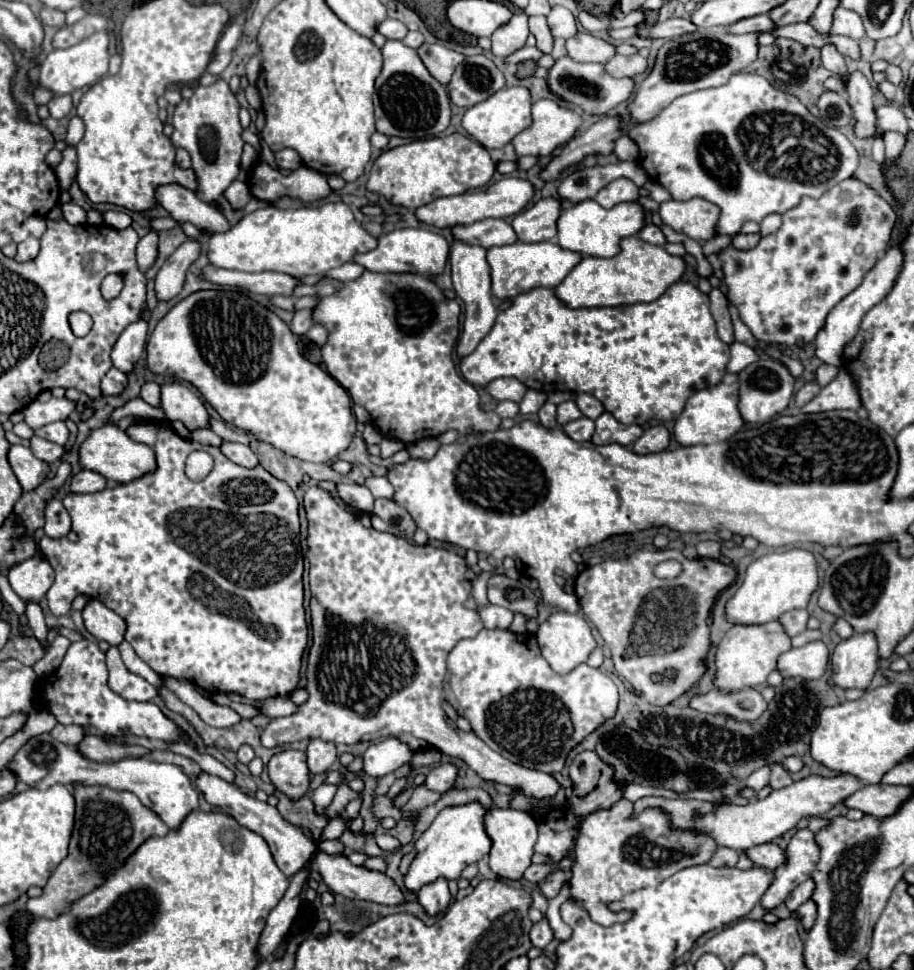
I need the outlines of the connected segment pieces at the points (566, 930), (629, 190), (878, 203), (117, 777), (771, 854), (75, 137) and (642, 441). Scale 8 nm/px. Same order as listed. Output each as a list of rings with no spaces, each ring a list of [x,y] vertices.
[[[563,883],[559,895],[549,901],[547,919],[549,919],[549,923],[551,923],[551,929],[553,929],[553,933],[555,933],[555,939],[559,939],[559,941],[567,941],[567,939],[573,935],[573,929],[571,929],[567,923],[563,923],[563,919],[561,919],[561,915],[559,915],[559,907],[569,899],[569,895],[571,895],[571,893],[569,893],[569,884]]]
[[[617,179],[617,181],[611,181],[607,187],[603,187],[597,195],[595,195],[595,201],[601,205],[601,207],[613,207],[617,203],[623,203],[623,201],[637,201],[639,199],[639,187],[631,181],[631,179]]]
[[[855,177],[831,187],[819,199],[805,197],[801,205],[783,213],[783,225],[775,233],[761,237],[753,249],[741,251],[729,245],[719,253],[723,263],[721,269],[725,273],[727,299],[737,307],[741,321],[759,341],[769,345],[803,347],[815,341],[829,311],[861,285],[867,271],[871,271],[879,257],[887,251],[895,223],[895,209],[875,189]]]
[[[51,735],[33,737],[15,755],[9,769],[15,771],[23,783],[27,783],[29,787],[35,787],[35,789],[49,789],[51,785],[57,785],[57,783],[61,783],[61,785],[79,783],[79,785],[101,785],[101,787],[109,787],[115,791],[135,793],[139,797],[139,801],[147,809],[151,809],[171,831],[179,829],[183,819],[199,807],[199,805],[195,805],[195,787],[193,787],[191,779],[177,765],[155,763],[155,761],[147,761],[143,757],[139,757],[139,759],[127,757],[127,759],[113,761],[113,763],[95,763],[95,761],[85,759],[75,747],[55,741]]]
[[[763,843],[757,847],[751,847],[745,851],[749,855],[749,859],[759,865],[765,867],[769,871],[775,871],[777,867],[787,863],[787,853],[777,845],[777,843]]]
[[[71,117],[69,121],[69,129],[67,129],[67,143],[69,145],[77,145],[81,139],[83,139],[83,133],[85,133],[85,123],[81,117]]]
[[[655,425],[655,427],[649,427],[643,437],[639,437],[635,441],[635,445],[631,447],[635,453],[659,453],[659,451],[665,451],[669,447],[669,441],[671,441],[671,435],[667,431],[665,425]]]

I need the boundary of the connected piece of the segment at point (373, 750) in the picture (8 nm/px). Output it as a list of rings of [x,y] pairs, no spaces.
[[[387,737],[375,745],[371,745],[363,755],[363,771],[373,777],[383,777],[387,773],[393,773],[401,765],[409,763],[413,759],[415,751],[409,749],[407,743],[403,743],[397,737]]]

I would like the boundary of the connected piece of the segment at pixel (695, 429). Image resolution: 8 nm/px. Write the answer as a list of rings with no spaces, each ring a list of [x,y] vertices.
[[[727,373],[721,383],[707,387],[707,389],[701,389],[687,399],[683,413],[675,421],[675,429],[673,429],[675,439],[683,447],[699,445],[699,443],[707,445],[707,443],[727,441],[745,425],[745,421],[737,409],[737,403],[739,403],[739,375]]]

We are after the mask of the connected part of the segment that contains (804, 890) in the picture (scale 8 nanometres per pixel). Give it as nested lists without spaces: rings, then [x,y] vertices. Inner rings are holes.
[[[807,879],[807,881],[799,883],[799,885],[791,891],[791,895],[787,897],[785,905],[787,905],[791,911],[795,911],[803,901],[807,901],[807,899],[813,895],[813,891],[815,891],[815,881],[813,881],[813,879]]]

